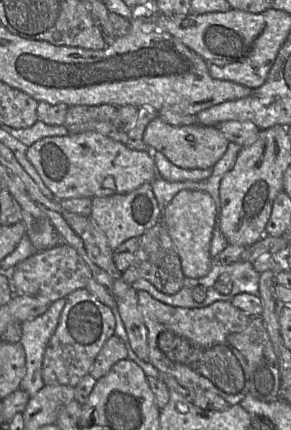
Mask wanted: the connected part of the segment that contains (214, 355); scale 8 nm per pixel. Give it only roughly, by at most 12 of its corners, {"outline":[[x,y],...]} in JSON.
{"outline":[[137,291],[149,362],[229,405],[250,392],[227,340],[250,316],[230,301],[163,303]]}

